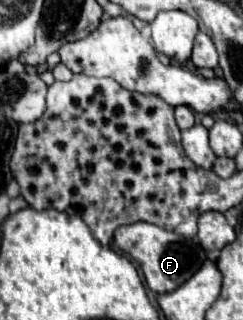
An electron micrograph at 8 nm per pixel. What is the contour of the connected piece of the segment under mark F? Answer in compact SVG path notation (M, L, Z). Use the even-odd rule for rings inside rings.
M132 223L118 227L118 231L114 233L114 243L140 265L144 279L154 293L174 291L184 281L188 281L204 265L206 259L206 253L198 241L186 239L182 235L176 235L168 229L150 223Z

